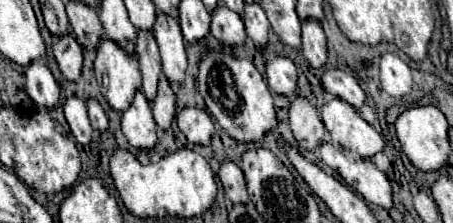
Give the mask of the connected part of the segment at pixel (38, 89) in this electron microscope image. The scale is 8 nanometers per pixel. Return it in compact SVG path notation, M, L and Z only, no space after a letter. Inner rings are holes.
M41 59L29 65L25 79L27 79L25 91L39 107L55 109L59 105L59 85L51 75L49 67Z

